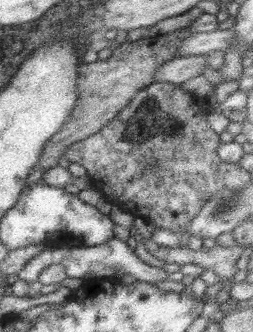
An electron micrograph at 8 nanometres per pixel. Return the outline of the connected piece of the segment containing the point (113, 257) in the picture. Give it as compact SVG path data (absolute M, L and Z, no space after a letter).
M115 237L108 240L106 244L98 246L75 249L68 247L47 247L16 275L18 279L29 283L37 282L41 273L52 265L64 265L67 269L67 274L69 274L70 282L77 281L77 283L84 280L89 272L103 278L131 274L136 280L148 283L163 281L163 279L167 279L168 275L163 268L149 266L149 264L145 264L145 262L139 260L125 242L121 242L119 238Z

